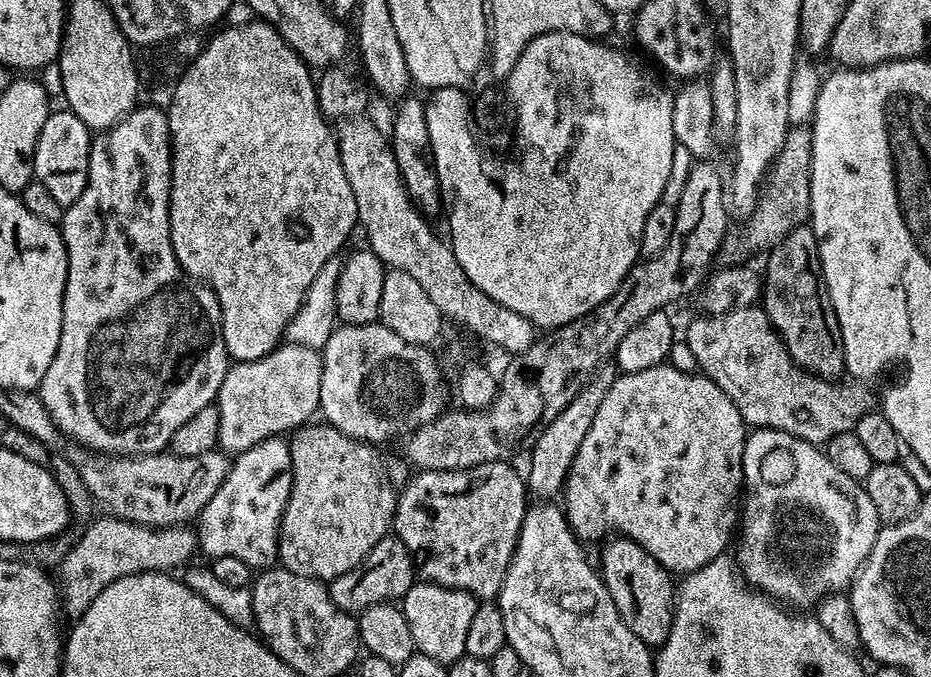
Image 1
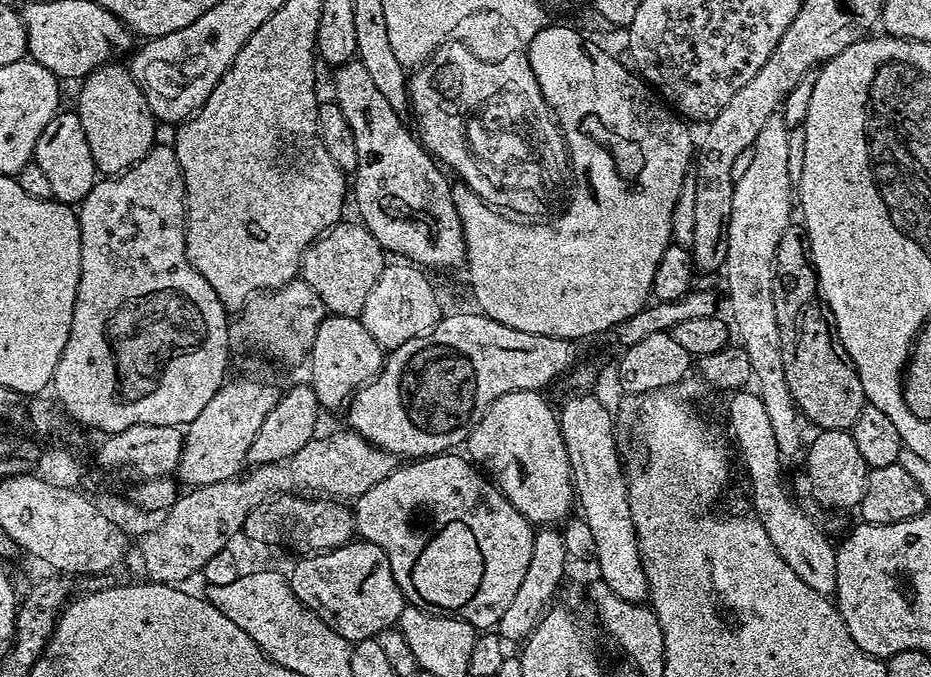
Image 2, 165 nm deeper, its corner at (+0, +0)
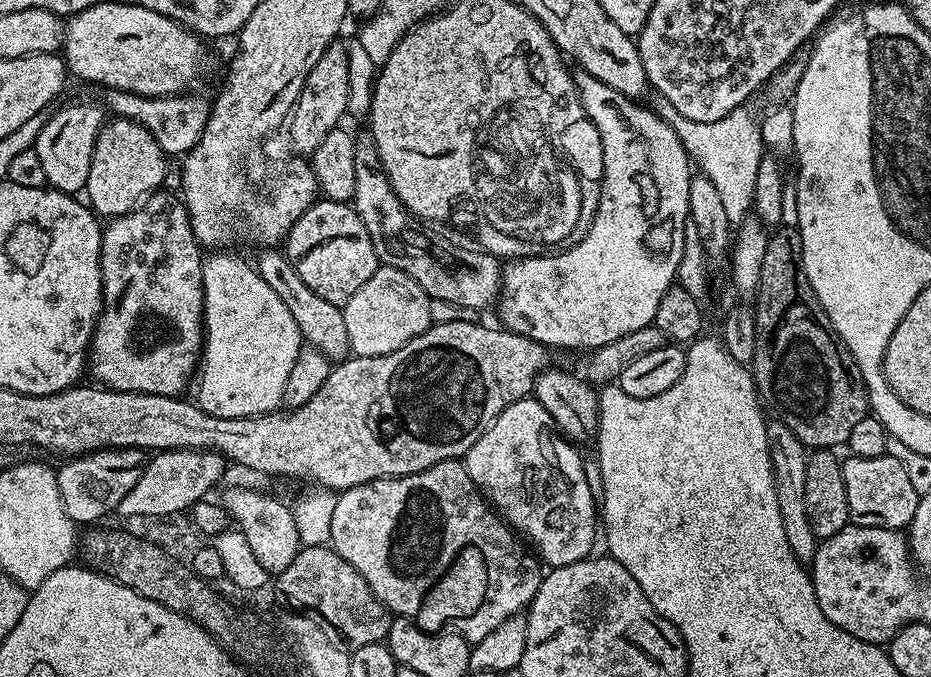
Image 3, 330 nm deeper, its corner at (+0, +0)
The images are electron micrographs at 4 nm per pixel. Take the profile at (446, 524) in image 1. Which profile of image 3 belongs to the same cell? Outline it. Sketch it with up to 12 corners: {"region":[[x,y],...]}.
{"region":[[459,459],[336,497],[396,616],[486,638],[541,561]]}

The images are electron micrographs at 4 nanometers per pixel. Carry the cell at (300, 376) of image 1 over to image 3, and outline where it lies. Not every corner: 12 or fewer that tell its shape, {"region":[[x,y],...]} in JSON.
{"region":[[156,452],[121,517],[172,518],[224,476],[218,452]]}

